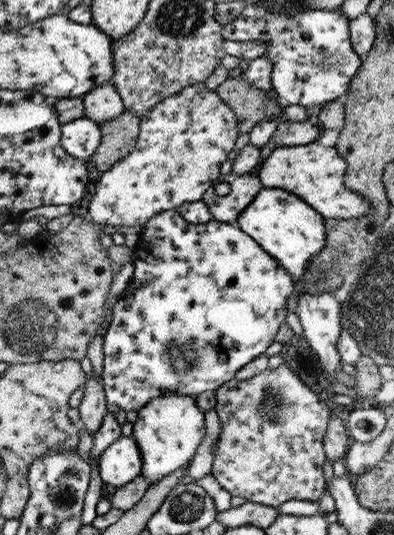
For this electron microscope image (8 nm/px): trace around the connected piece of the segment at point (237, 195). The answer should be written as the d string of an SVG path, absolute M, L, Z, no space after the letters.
M230 171L227 174L221 174L219 181L225 180L230 185L229 194L218 196L213 188L205 192L202 202L207 205L213 219L233 225L245 208L253 203L264 186L261 185L260 177L251 173L238 175Z

